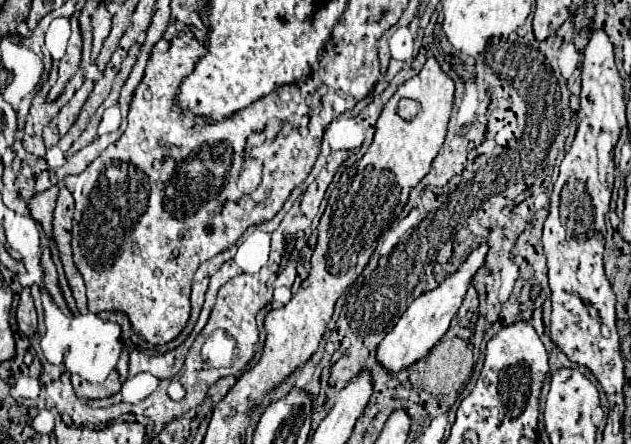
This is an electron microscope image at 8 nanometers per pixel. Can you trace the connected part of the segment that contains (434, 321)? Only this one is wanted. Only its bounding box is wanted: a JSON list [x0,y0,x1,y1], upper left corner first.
[376,244,488,376]

